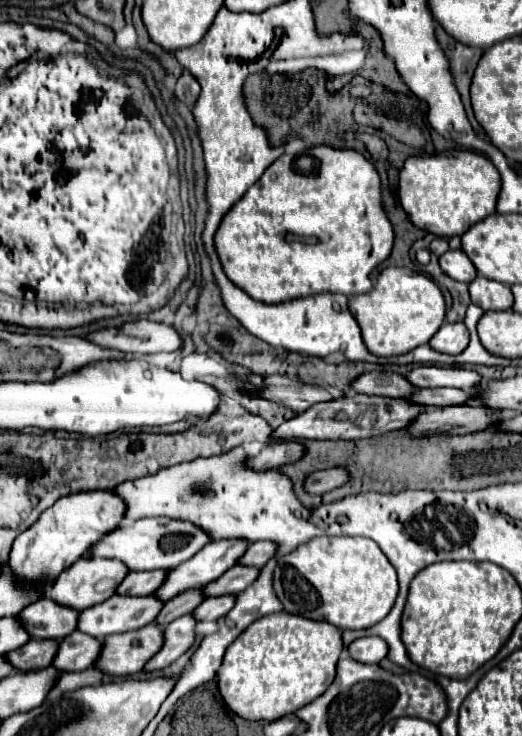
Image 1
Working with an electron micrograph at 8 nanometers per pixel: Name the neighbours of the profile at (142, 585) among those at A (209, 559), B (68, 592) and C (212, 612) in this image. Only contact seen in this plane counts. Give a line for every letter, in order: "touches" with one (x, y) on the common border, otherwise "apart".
A: touches (162, 582)
B: touches (120, 582)
C: apart

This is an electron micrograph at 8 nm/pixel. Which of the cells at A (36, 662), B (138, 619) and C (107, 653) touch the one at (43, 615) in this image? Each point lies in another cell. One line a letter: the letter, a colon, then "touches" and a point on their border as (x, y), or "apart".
A: touches (43, 638)
B: touches (76, 620)
C: apart

